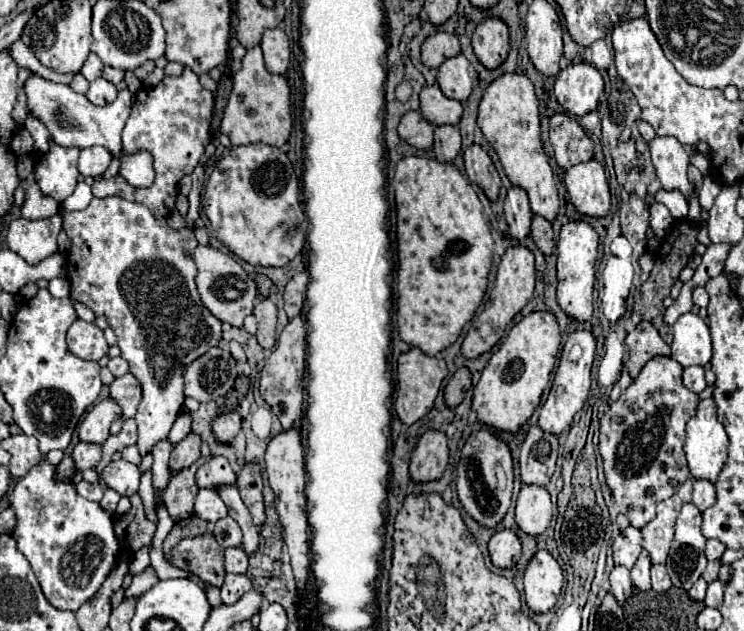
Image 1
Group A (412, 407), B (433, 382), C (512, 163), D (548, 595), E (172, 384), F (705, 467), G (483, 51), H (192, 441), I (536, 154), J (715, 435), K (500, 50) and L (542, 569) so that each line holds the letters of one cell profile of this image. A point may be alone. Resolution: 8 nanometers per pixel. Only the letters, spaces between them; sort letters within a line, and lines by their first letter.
A B
C I
D L
E
F J
G K
H

